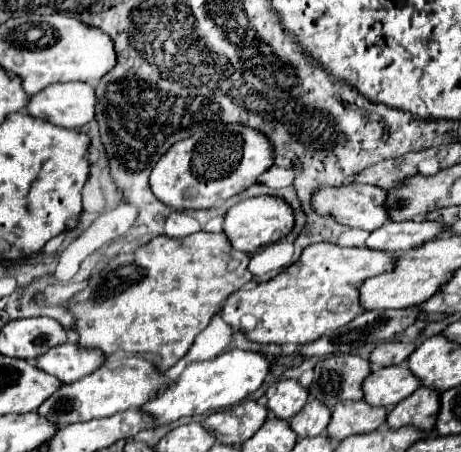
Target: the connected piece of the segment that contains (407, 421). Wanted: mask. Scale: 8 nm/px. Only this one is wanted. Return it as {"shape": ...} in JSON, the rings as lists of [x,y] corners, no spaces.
{"shape":[[[419,387],[413,395],[403,399],[387,415],[389,427],[417,425],[419,429],[433,429],[441,405],[441,393],[429,387]]]}

